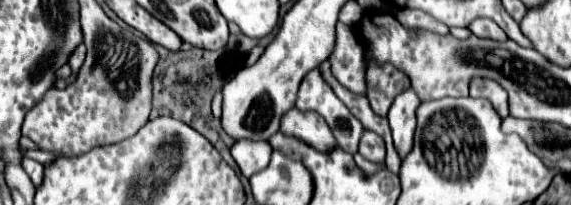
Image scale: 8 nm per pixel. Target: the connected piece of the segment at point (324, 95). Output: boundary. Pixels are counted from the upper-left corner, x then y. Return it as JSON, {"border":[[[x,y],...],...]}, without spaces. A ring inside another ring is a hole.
{"border":[[[313,69],[305,75],[295,107],[301,111],[317,111],[327,121],[337,145],[347,153],[357,153],[357,145],[365,129],[361,121],[351,115],[351,111],[339,101],[333,89],[323,81],[319,69]]]}

